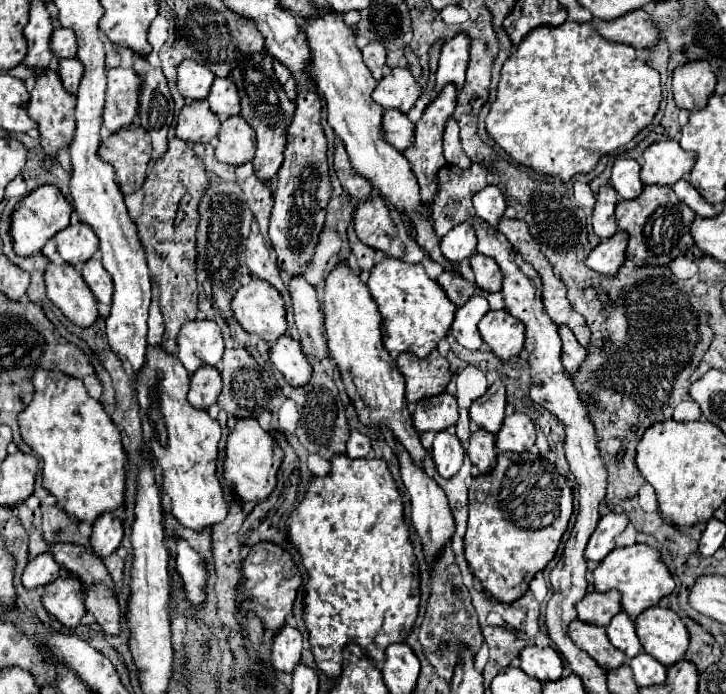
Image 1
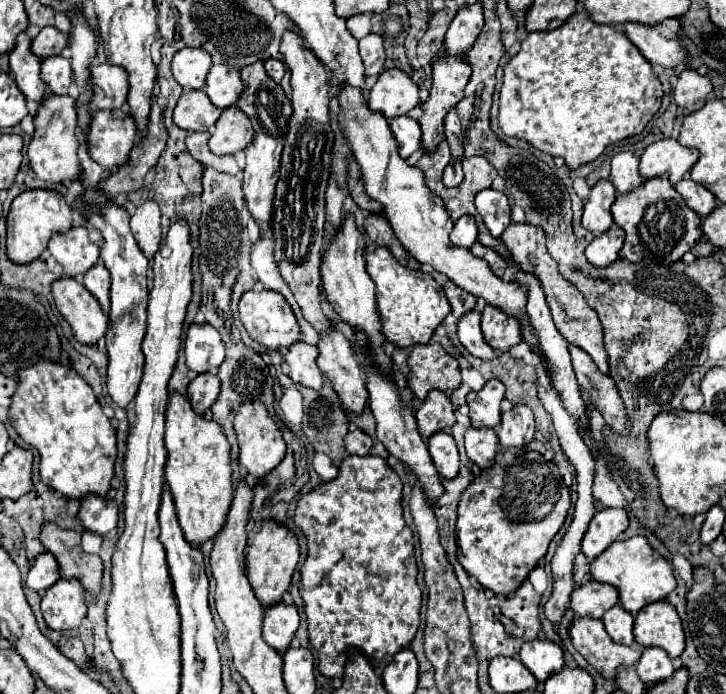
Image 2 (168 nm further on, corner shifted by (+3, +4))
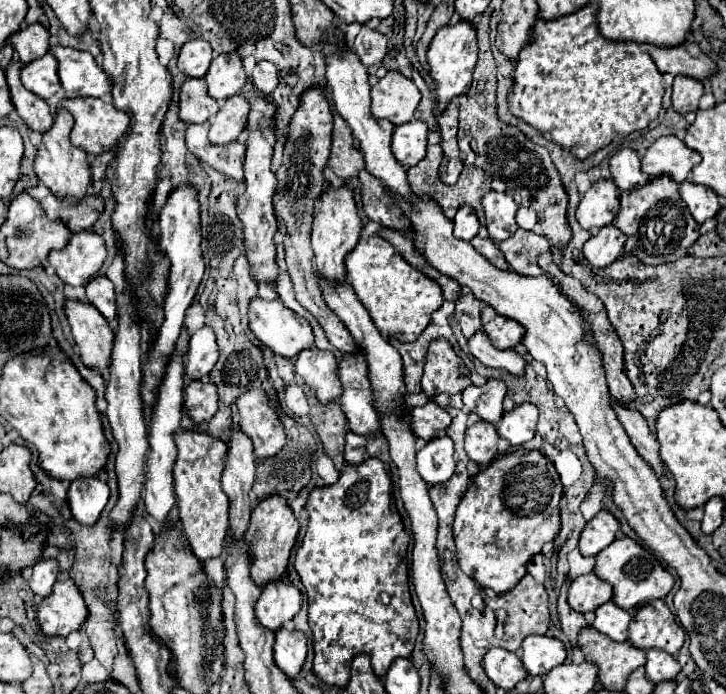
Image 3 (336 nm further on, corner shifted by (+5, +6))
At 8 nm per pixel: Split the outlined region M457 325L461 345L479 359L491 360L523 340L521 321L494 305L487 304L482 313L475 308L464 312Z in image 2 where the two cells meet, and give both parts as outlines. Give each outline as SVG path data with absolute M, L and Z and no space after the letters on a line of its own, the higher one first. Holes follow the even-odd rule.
M487 304L481 313L481 331L486 343L496 350L496 353L508 352L511 347L523 340L521 321L514 315L509 315L494 305Z
M473 308L464 312L457 323L457 337L467 352L479 359L491 360L496 350L486 343L481 331L481 312Z

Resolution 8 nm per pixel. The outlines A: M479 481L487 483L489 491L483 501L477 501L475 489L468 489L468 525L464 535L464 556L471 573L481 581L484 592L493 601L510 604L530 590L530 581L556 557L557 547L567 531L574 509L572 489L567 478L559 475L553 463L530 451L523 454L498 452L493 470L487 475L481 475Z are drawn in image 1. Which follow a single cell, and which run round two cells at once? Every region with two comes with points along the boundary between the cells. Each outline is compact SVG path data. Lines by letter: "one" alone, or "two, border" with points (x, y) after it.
A: one

